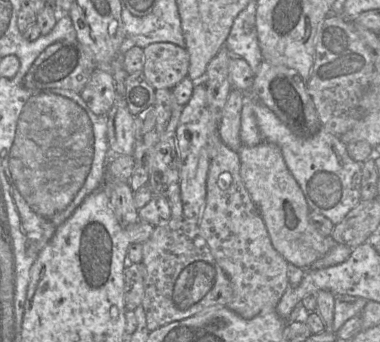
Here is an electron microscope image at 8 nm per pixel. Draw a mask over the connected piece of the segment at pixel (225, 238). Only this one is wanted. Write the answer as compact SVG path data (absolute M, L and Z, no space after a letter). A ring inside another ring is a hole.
M219 129L213 143L206 203L199 227L217 263L230 279L232 298L227 307L244 319L276 310L290 286L288 262L272 246L265 223L240 176L240 157L223 143Z

